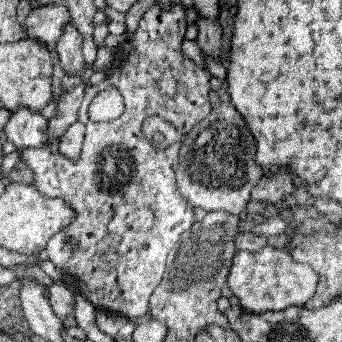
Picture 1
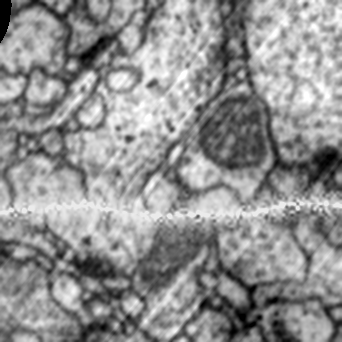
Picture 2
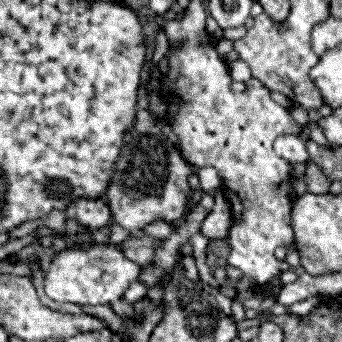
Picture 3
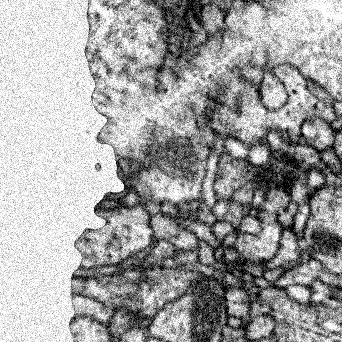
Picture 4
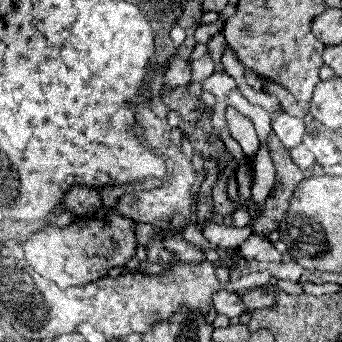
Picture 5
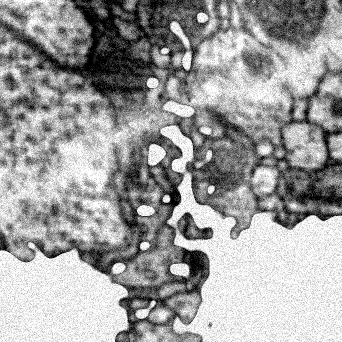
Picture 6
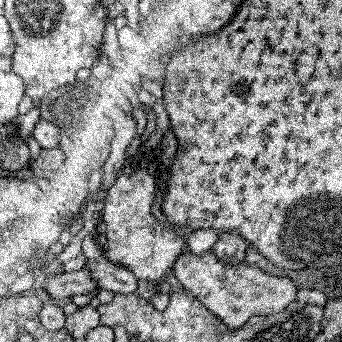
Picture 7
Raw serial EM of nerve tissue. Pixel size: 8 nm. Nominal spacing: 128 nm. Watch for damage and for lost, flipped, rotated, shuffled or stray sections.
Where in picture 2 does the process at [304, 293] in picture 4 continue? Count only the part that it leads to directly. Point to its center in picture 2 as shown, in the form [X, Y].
[16, 253]

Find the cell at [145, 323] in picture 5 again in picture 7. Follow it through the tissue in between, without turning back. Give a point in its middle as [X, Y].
[184, 338]

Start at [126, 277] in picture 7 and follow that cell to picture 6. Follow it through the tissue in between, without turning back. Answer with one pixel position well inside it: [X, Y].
[158, 315]

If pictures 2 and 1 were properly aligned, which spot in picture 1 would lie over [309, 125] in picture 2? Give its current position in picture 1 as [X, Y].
[290, 150]

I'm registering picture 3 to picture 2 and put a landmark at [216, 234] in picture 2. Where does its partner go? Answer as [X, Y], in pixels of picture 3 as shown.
[134, 262]

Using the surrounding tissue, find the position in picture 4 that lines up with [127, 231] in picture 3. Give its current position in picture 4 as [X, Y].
[144, 197]

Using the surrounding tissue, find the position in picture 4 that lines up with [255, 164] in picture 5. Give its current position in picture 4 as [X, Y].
[281, 167]

